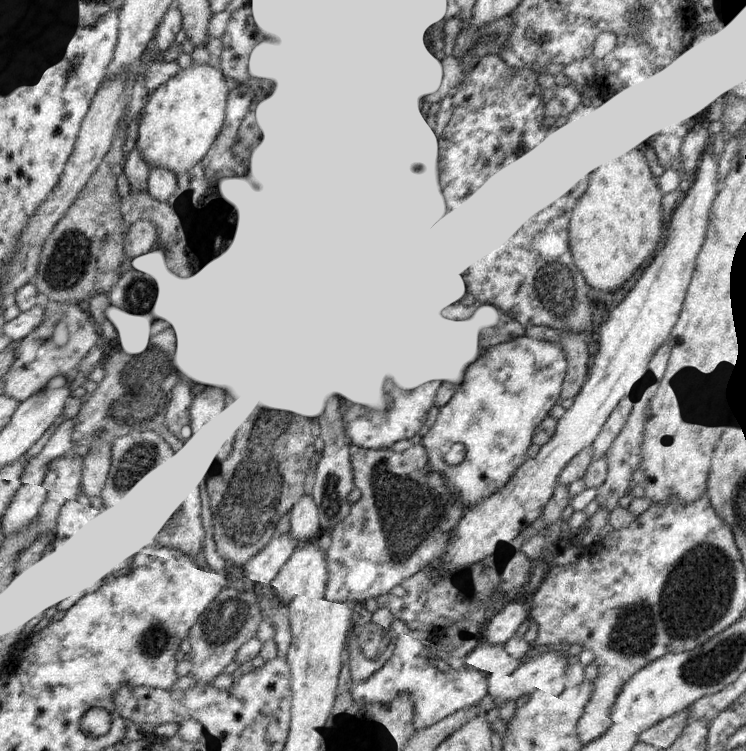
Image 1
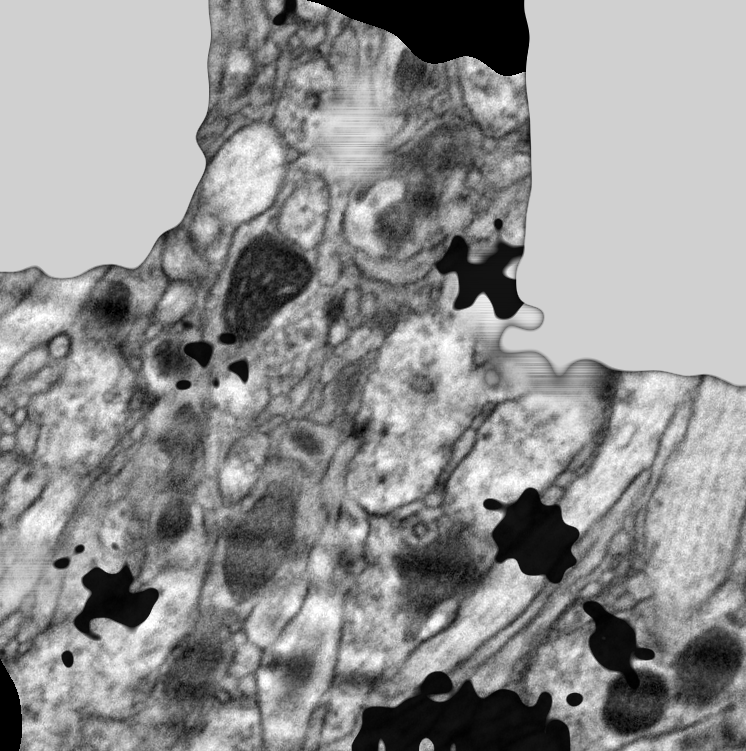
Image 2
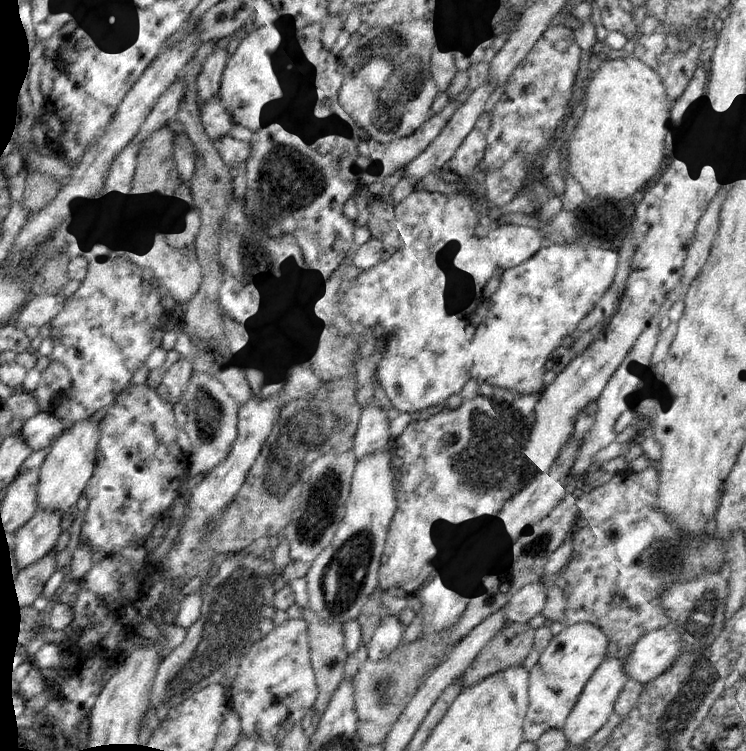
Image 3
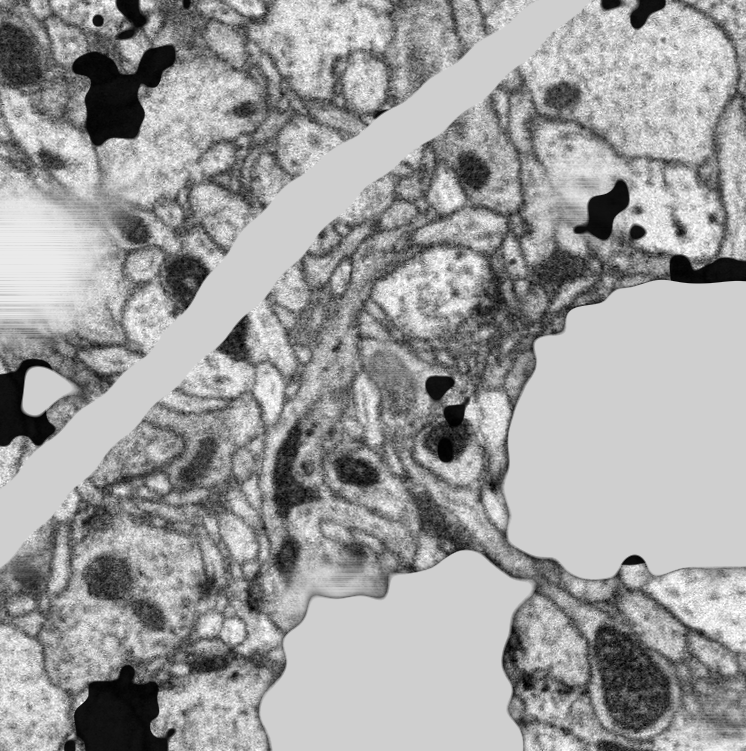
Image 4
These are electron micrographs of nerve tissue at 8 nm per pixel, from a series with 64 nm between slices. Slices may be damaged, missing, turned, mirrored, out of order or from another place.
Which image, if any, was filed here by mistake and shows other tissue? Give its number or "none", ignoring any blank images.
4

